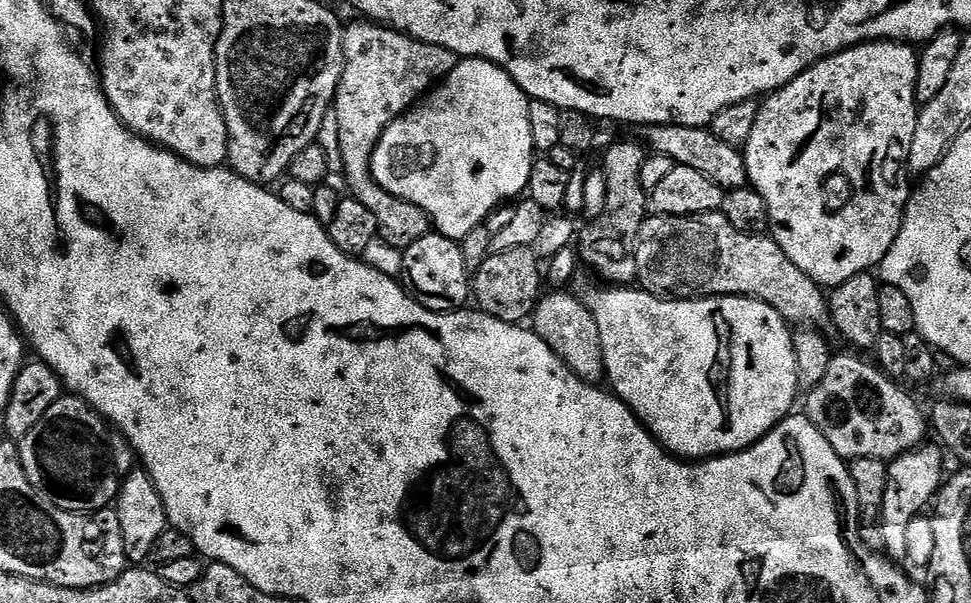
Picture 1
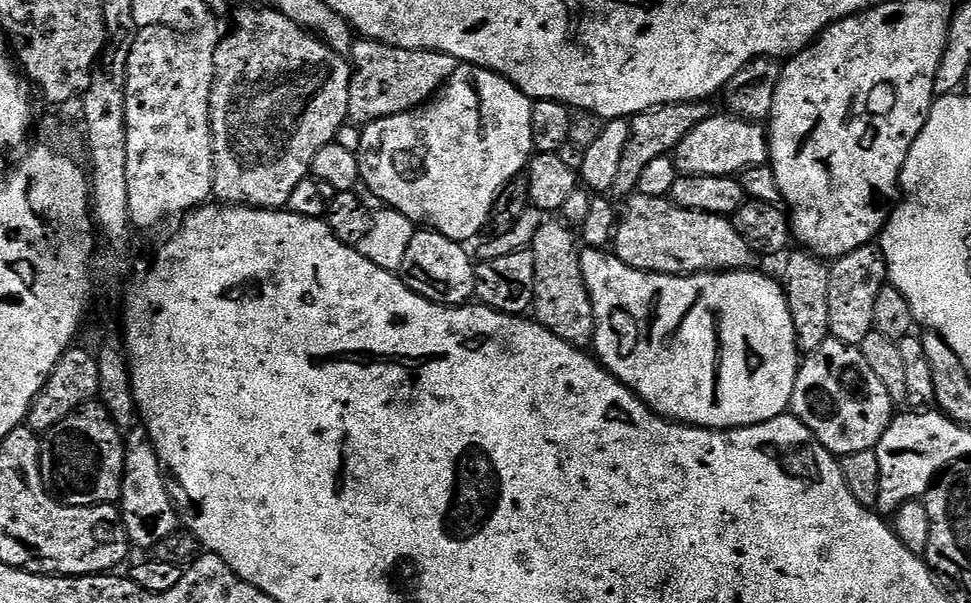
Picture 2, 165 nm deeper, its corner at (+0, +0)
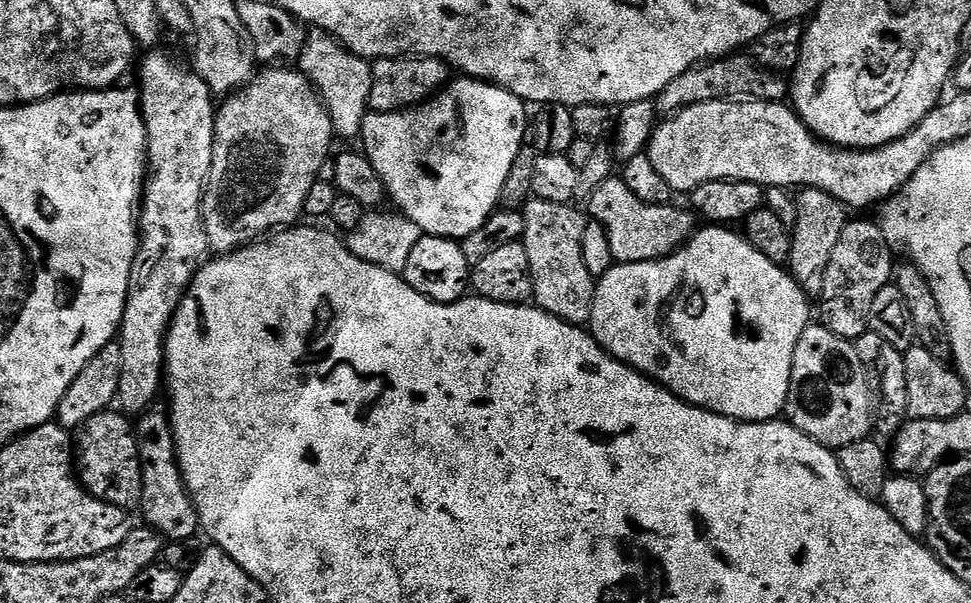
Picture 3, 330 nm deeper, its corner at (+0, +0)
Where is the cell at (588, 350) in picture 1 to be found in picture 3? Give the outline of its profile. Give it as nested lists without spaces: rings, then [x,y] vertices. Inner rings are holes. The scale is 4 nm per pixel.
[[[531,199],[522,209],[528,224],[522,237],[530,258],[532,295],[535,307],[562,318],[567,324],[587,325],[592,318],[597,281],[582,258],[582,234],[589,221],[572,204]]]

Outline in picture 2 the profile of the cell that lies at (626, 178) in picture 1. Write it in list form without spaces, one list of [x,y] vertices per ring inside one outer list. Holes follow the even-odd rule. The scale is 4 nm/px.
[[[697,102],[695,104],[667,104],[661,108],[651,108],[648,112],[640,112],[637,116],[631,117],[630,123],[632,133],[630,142],[626,142],[626,150],[622,153],[622,163],[618,165],[618,178],[614,181],[612,192],[627,198],[638,189],[638,178],[642,178],[642,170],[654,162],[654,158],[662,158],[669,155],[702,122],[713,115],[713,105],[708,102]]]

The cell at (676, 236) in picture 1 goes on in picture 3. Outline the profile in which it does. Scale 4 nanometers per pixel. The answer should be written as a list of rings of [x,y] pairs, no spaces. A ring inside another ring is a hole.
[[[622,178],[602,182],[598,190],[586,201],[591,219],[601,224],[610,242],[610,254],[616,264],[637,264],[660,260],[676,252],[688,243],[694,231],[691,211],[676,208],[672,204],[647,204],[630,191]]]

